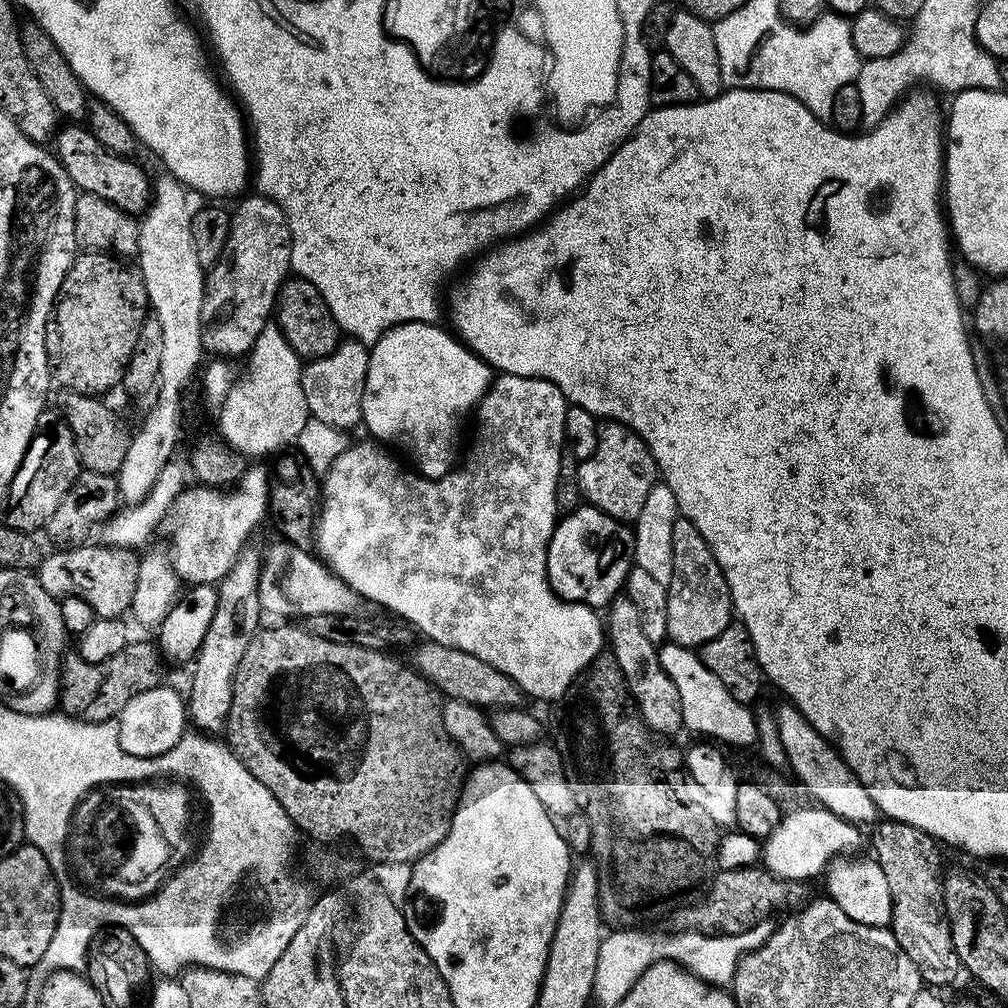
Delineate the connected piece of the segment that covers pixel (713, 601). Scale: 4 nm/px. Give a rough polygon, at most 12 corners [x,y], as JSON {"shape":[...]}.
{"shape":[[694,522],[673,526],[671,643],[698,650],[733,623],[730,586]]}

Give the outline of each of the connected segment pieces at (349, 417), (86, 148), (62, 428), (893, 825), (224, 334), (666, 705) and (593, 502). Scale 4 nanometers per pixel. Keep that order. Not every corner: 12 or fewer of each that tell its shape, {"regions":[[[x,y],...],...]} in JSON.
{"regions":[[[341,339],[298,372],[308,415],[333,430],[364,419],[369,345]],[[72,122],[54,155],[80,192],[139,217],[150,176]],[[63,418],[35,437],[3,523],[35,533],[82,469]],[[875,825],[870,848],[893,896],[890,927],[932,984],[961,975],[941,845]],[[245,195],[204,282],[204,346],[247,357],[289,279],[292,235]],[[626,594],[606,609],[606,644],[649,732],[684,728],[678,690]],[[601,423],[575,484],[591,507],[634,522],[657,483],[644,439]]]}

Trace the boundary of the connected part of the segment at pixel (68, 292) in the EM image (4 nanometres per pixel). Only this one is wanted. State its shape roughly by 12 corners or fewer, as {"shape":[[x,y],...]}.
{"shape":[[109,253],[72,261],[46,326],[61,389],[123,381],[150,316]]}

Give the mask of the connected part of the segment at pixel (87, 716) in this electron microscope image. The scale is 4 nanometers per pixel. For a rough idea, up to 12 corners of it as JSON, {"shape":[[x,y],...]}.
{"shape":[[133,639],[106,662],[63,658],[59,707],[119,717],[157,687],[162,653]]}

